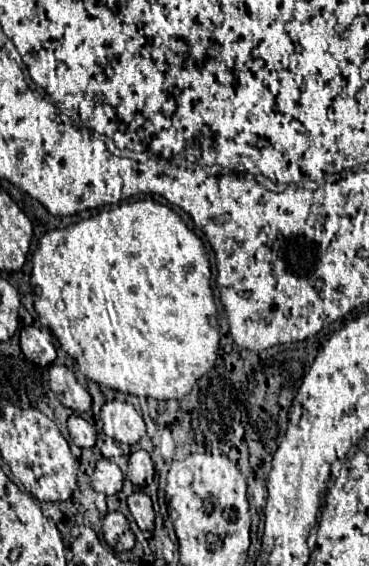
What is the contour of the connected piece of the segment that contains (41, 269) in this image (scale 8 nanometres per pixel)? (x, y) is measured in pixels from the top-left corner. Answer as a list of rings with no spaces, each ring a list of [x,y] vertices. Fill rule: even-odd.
[[[141,198],[135,202],[123,201],[111,206],[109,210],[92,215],[91,218],[82,219],[69,228],[51,230],[38,241],[37,248],[31,256],[31,264],[33,266],[31,266],[30,284],[35,290],[34,308],[39,314],[39,320],[43,326],[51,328],[61,348],[71,358],[77,360],[79,370],[87,380],[93,380],[101,386],[133,396],[145,396],[155,400],[181,400],[185,394],[191,392],[195,382],[215,366],[219,352],[219,324],[217,324],[217,306],[211,290],[209,256],[202,240],[169,206],[153,202],[151,198]]]

